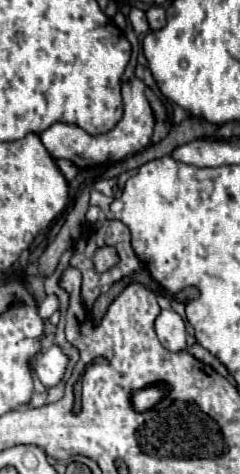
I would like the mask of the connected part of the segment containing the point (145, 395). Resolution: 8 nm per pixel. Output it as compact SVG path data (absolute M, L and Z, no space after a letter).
M148 386L144 390L138 390L132 396L132 402L134 402L134 408L138 412L144 412L144 410L150 410L162 396L164 396L164 388L162 386Z

